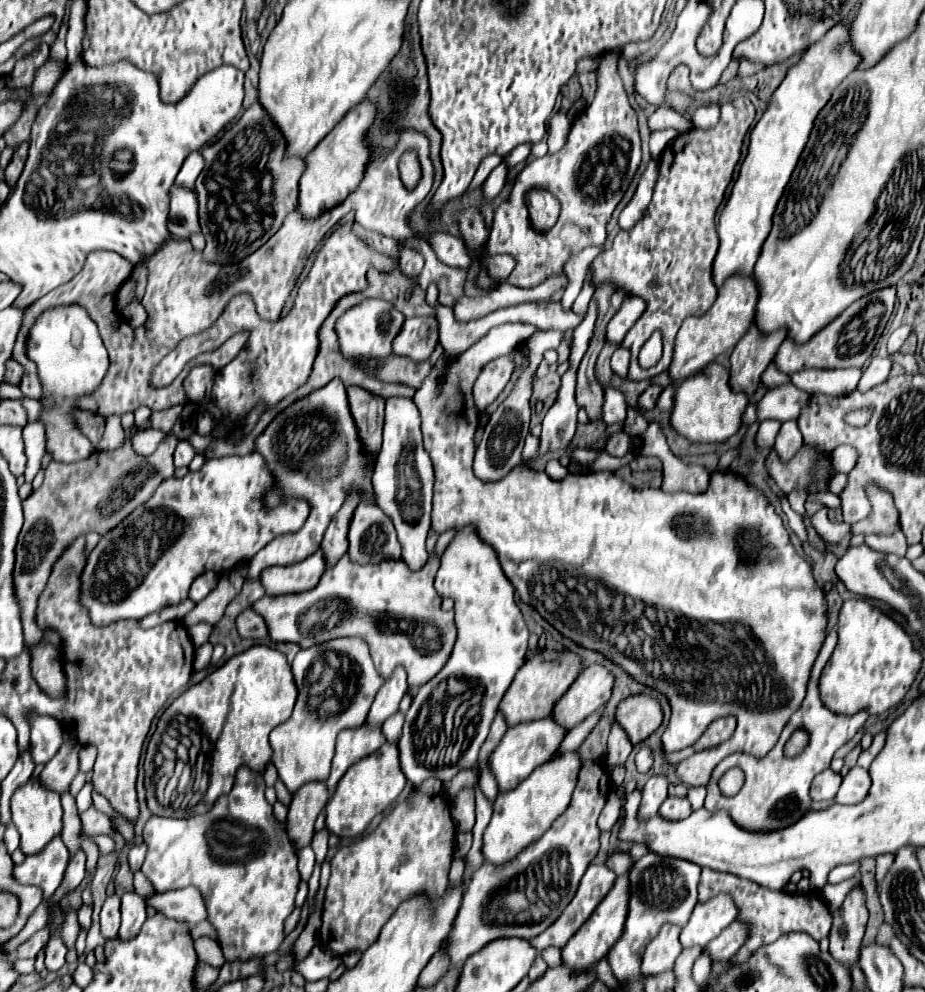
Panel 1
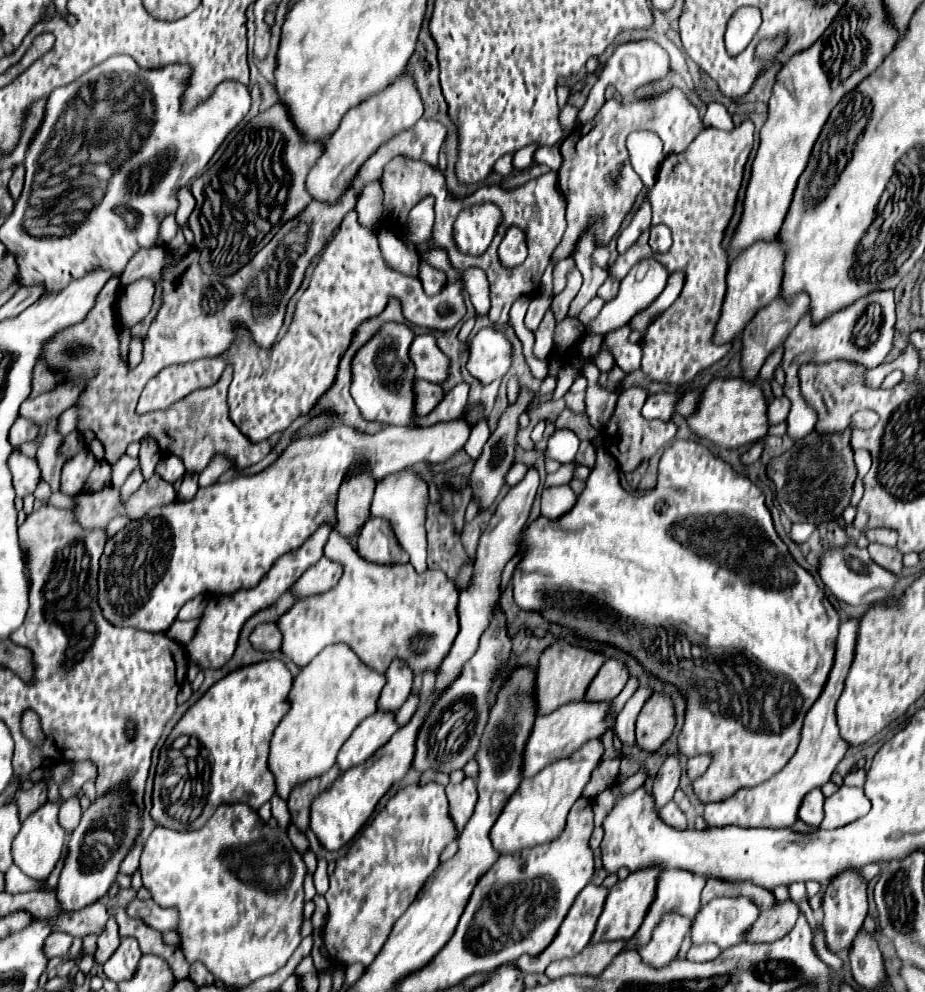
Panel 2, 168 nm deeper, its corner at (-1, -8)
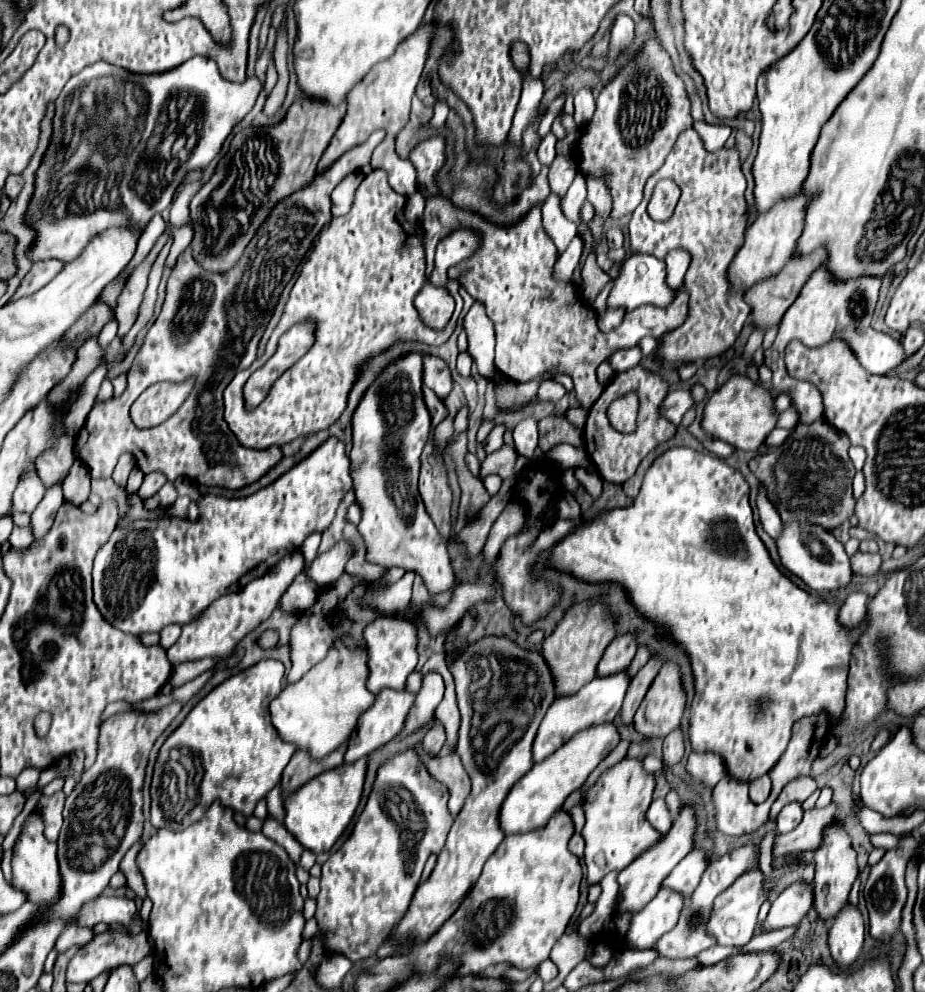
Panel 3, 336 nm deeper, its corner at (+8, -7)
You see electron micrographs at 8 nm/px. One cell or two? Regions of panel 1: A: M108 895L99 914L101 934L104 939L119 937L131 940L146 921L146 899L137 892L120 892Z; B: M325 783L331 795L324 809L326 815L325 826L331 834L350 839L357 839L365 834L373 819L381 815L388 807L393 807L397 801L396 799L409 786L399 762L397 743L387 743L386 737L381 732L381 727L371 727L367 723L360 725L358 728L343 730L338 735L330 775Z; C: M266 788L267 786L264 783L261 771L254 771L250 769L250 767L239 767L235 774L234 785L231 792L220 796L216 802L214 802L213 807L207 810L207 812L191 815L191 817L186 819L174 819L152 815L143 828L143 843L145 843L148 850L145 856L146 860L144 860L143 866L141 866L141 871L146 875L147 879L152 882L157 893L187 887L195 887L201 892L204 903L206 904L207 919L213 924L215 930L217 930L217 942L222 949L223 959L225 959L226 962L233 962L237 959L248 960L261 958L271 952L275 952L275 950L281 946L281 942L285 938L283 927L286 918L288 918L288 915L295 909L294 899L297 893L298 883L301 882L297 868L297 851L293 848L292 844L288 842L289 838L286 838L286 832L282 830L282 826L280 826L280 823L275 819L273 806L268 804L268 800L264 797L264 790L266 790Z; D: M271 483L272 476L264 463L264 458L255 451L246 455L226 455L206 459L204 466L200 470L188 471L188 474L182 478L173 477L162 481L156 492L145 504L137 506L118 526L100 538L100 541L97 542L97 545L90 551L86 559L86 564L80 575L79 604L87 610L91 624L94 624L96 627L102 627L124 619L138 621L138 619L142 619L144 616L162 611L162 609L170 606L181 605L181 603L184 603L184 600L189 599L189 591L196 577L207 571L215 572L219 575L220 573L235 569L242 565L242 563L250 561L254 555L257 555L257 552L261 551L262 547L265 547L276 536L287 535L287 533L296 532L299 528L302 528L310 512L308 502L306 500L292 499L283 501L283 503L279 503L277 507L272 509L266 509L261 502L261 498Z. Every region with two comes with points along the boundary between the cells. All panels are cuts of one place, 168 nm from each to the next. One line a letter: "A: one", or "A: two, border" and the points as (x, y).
A: two, border (121, 897), (120, 917), (118, 936)
B: two, border (386, 743), (372, 754), (356, 761), (341, 776), (333, 791), (333, 795)
C: one
D: one

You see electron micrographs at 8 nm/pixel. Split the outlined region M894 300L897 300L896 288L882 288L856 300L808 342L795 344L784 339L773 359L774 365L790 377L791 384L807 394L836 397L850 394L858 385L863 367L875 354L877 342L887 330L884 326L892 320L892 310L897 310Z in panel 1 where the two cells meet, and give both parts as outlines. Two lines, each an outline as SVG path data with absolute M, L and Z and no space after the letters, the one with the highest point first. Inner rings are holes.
M882 288L881 291L872 292L862 299L856 300L838 318L812 336L808 342L795 344L792 340L784 339L773 359L774 365L789 377L791 374L811 368L863 369L875 354L880 336L887 330L884 329L886 322L890 324L892 320L892 310L897 310L894 308L894 300L897 300L896 288Z
M805 369L790 375L791 384L807 394L844 396L855 391L863 369Z

